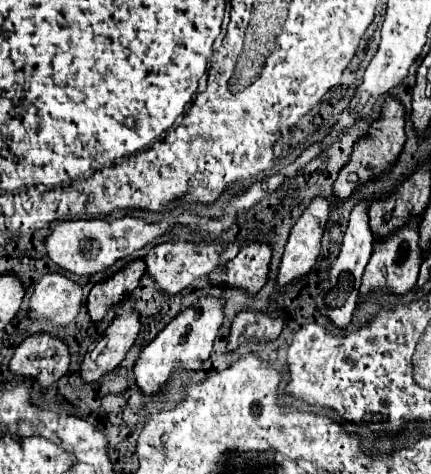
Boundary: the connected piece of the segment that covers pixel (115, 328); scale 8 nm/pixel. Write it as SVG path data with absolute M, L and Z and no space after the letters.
M122 305L118 311L118 319L108 327L106 331L106 343L98 351L92 347L88 349L82 365L80 365L80 377L84 383L96 383L104 373L114 371L128 349L134 345L140 331L140 319L134 309L128 309L128 305Z

